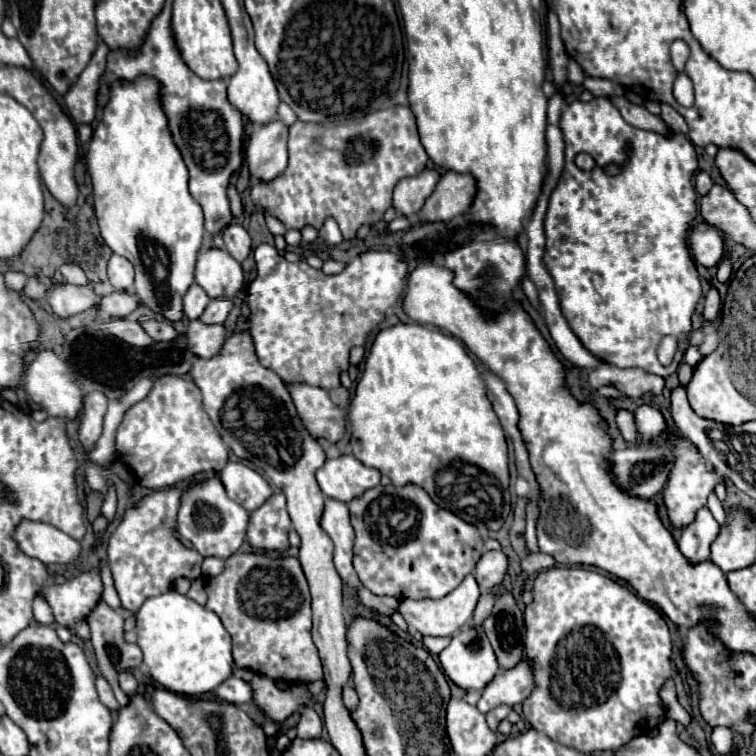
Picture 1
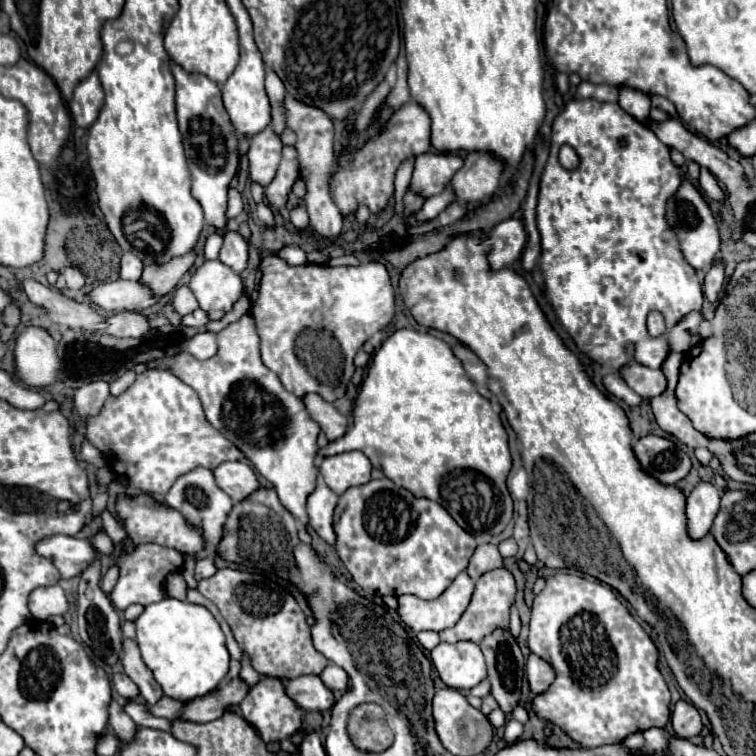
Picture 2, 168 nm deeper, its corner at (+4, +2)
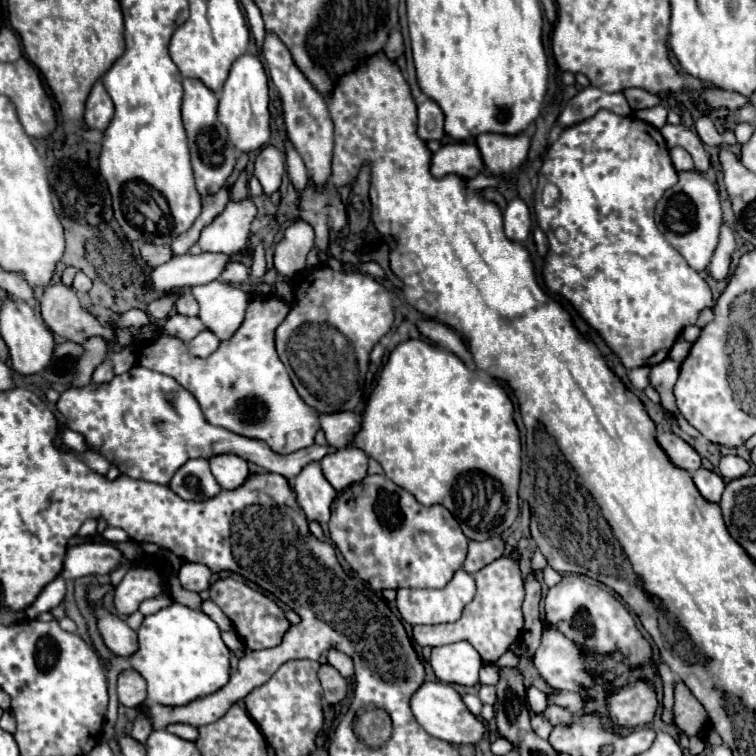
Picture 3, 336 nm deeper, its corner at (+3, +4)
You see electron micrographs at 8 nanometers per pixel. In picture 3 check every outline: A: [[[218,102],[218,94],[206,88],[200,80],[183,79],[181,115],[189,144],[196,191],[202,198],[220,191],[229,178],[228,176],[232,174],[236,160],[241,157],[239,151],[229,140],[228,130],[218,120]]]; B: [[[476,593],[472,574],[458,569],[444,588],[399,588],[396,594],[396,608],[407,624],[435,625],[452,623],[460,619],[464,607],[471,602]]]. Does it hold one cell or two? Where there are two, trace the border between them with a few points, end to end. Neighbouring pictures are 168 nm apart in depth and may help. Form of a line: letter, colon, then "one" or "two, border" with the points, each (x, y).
A: one
B: one

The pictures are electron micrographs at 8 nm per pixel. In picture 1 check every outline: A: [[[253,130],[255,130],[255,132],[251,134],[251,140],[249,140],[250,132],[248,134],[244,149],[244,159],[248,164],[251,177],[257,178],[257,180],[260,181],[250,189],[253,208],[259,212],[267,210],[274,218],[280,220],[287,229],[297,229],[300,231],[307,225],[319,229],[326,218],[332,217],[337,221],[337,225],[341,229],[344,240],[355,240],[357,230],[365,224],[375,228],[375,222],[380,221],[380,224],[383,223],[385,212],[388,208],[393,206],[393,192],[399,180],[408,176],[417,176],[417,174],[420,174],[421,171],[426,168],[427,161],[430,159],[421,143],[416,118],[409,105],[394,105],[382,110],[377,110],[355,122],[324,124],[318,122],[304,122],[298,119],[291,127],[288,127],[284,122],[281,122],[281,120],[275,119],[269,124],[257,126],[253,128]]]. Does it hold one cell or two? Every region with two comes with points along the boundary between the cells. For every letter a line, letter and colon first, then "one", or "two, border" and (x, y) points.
A: two, border (289, 127), (287, 131), (287, 165), (285, 169), (270, 181), (260, 182)

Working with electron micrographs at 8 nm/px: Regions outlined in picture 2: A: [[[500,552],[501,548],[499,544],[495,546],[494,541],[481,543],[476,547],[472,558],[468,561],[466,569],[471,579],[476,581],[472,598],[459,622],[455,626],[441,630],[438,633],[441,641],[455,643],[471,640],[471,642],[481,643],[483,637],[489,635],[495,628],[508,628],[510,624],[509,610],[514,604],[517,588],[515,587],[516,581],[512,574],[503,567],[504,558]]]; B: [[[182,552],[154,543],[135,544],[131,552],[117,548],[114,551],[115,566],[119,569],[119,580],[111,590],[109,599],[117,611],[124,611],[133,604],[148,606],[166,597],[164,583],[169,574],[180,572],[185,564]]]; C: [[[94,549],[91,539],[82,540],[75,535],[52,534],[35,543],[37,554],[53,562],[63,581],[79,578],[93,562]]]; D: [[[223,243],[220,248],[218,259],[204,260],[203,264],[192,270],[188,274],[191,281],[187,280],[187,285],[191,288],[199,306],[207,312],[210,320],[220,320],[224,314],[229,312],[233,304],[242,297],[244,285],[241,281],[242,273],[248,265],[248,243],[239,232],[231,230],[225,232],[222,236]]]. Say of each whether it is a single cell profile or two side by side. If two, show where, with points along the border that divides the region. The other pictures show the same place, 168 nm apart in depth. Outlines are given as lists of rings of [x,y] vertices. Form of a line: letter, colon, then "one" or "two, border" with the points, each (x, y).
A: two, border (502, 567), (487, 570), (475, 580)
B: one
C: one
D: two, border (218, 259), (229, 266), (239, 273)

